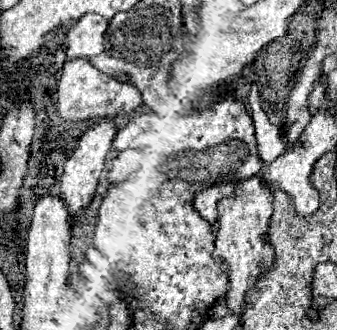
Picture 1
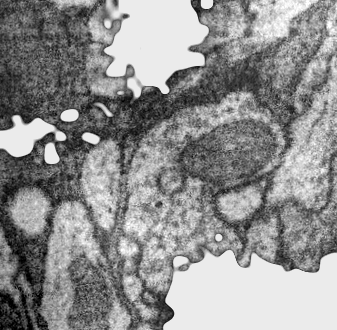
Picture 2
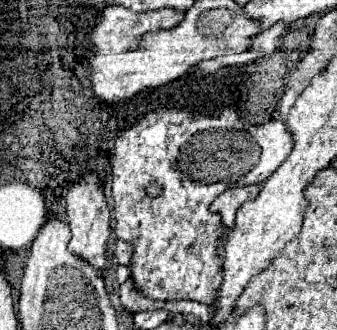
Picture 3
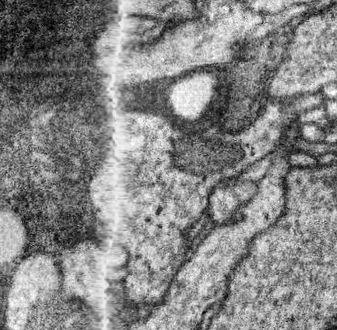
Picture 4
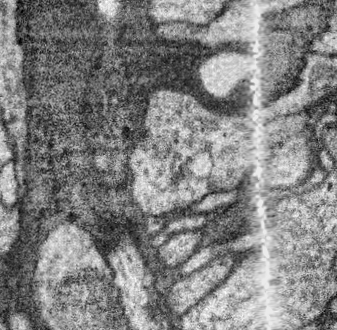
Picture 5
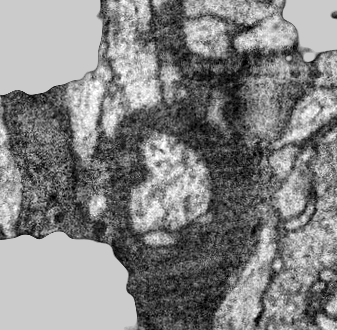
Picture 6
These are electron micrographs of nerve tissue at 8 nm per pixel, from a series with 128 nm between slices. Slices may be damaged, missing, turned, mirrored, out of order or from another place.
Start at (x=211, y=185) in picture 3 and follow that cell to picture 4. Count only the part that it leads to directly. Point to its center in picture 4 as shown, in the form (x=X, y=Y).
(x=151, y=181)

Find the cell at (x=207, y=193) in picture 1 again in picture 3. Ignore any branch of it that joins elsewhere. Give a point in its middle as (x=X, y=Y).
(x=228, y=204)

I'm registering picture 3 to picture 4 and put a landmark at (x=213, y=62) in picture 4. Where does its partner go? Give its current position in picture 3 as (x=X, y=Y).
(x=235, y=57)

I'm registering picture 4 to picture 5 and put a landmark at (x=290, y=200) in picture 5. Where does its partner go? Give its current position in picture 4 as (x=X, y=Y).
(x=265, y=234)

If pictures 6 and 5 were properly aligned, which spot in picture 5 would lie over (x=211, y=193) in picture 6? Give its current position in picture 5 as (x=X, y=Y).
(x=231, y=166)

